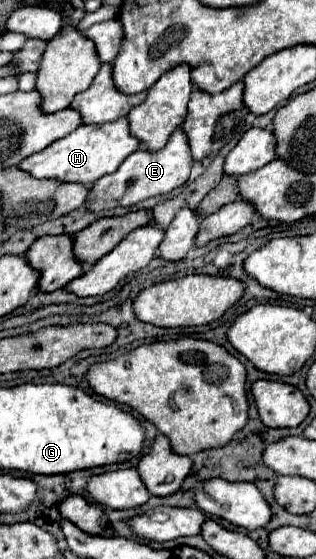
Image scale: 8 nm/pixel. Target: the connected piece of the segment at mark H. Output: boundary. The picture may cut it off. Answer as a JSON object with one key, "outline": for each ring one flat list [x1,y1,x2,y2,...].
{"outline":[[119,117,117,121,105,125,81,125,73,133,57,139,43,151,23,159,19,167,31,173,37,179,59,179,59,181,73,181,91,187,103,175,117,171,117,167,141,147,141,143,131,135,127,117]]}

